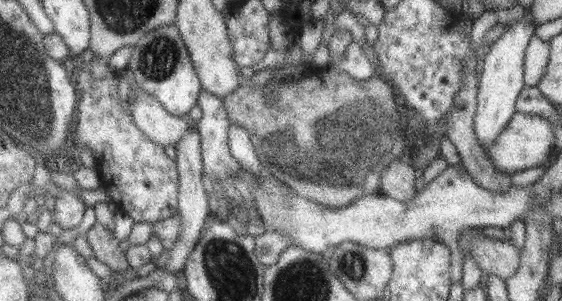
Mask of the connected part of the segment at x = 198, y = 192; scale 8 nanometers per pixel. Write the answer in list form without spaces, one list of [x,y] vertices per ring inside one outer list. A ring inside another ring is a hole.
[[[190,128],[182,142],[175,149],[177,160],[180,162],[181,188],[180,188],[180,217],[182,218],[183,228],[174,248],[170,250],[171,256],[167,264],[160,269],[170,272],[170,274],[183,275],[188,262],[190,262],[193,251],[202,239],[204,225],[214,215],[211,208],[211,195],[207,192],[204,183],[205,157],[203,150],[203,139],[199,128]]]

